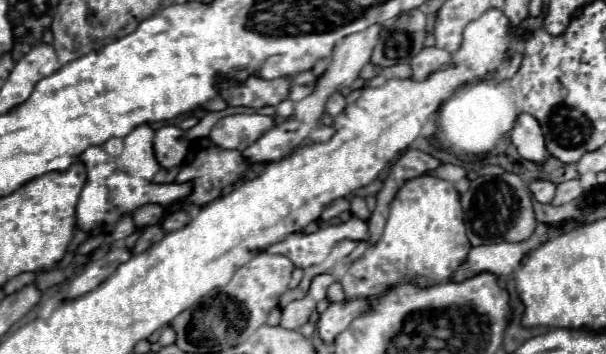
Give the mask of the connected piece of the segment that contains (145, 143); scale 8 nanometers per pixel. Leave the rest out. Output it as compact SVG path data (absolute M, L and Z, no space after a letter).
M140 125L124 137L124 151L120 155L124 171L128 171L130 175L140 175L148 181L156 175L160 165L156 163L152 151L152 139L154 131L150 125Z

